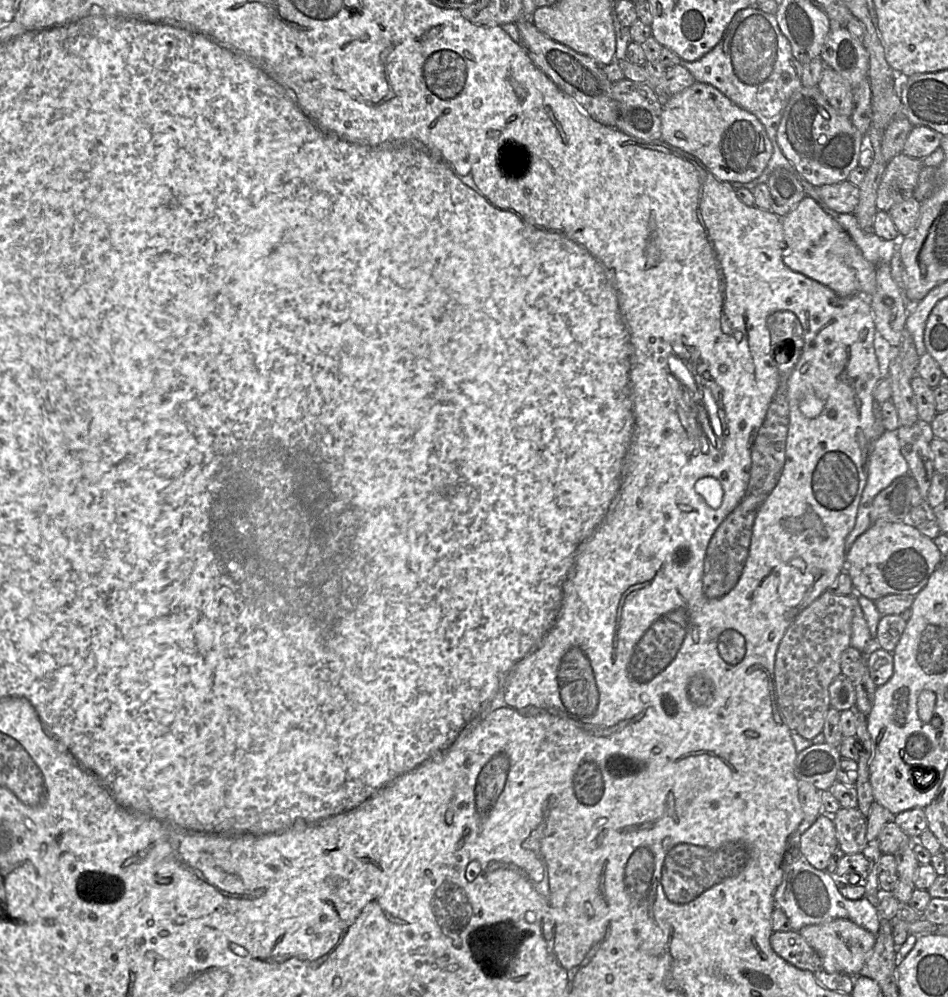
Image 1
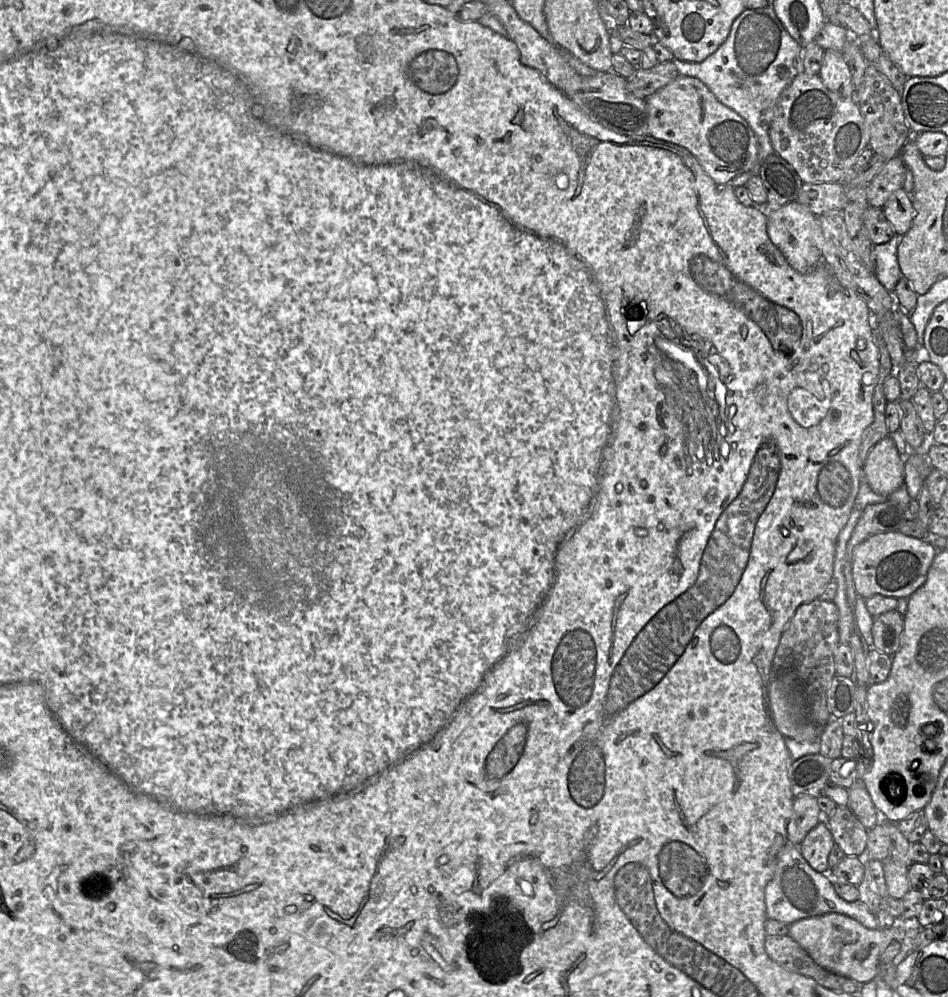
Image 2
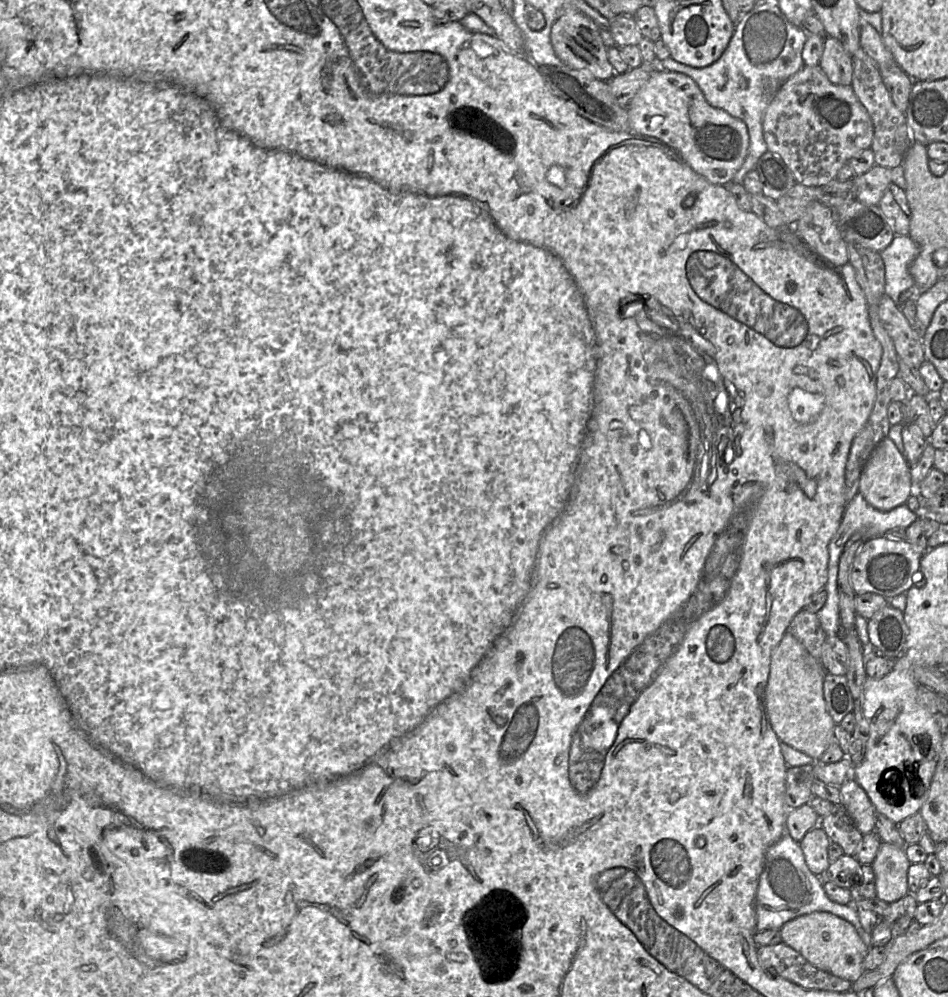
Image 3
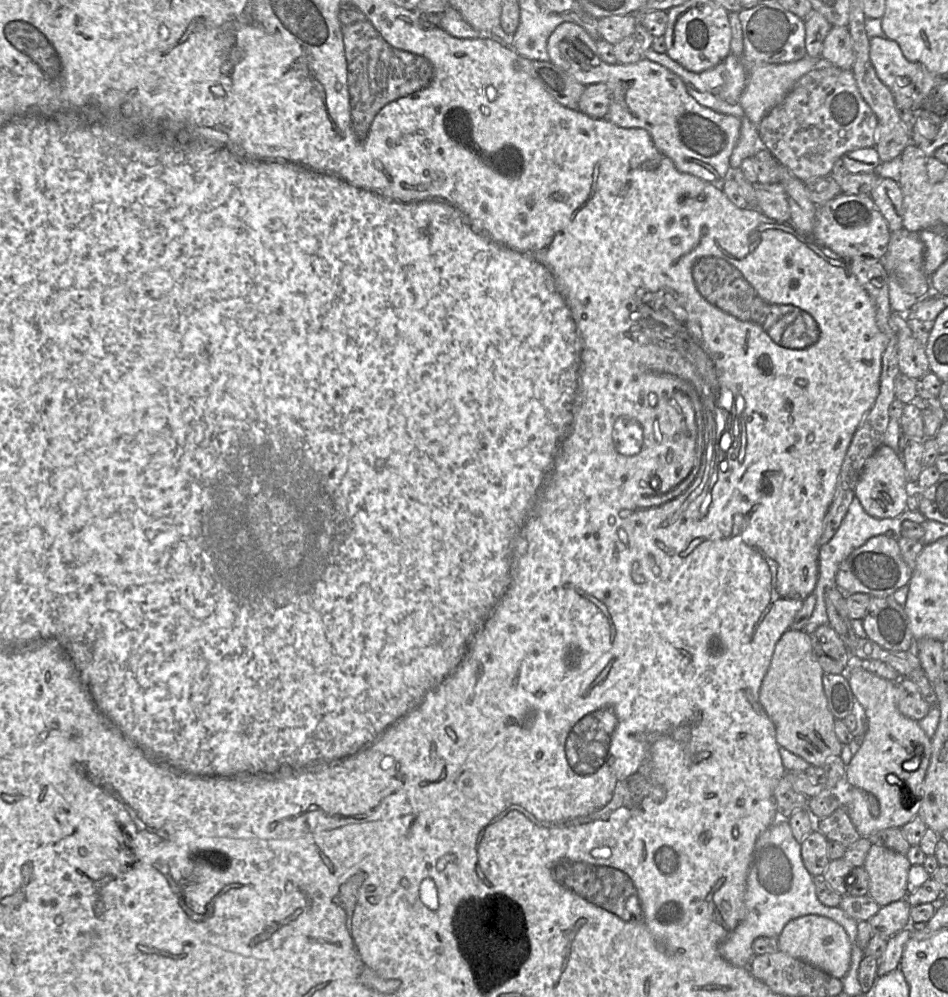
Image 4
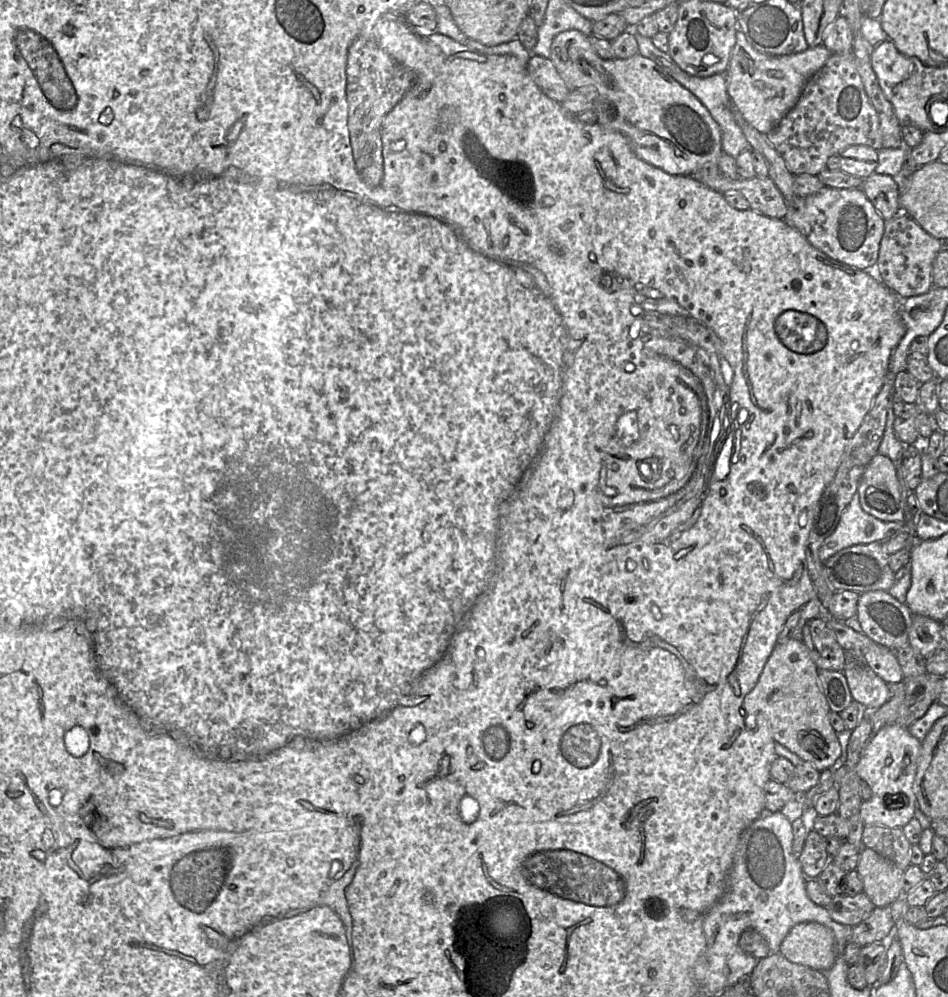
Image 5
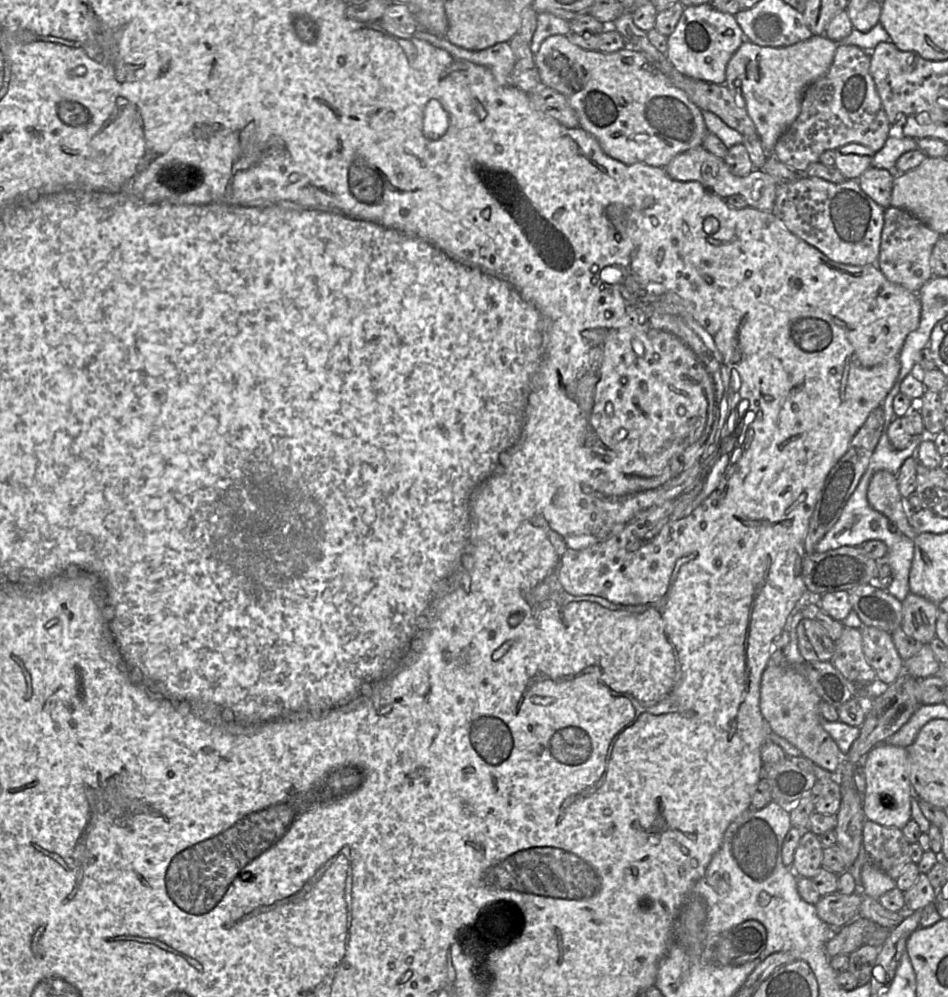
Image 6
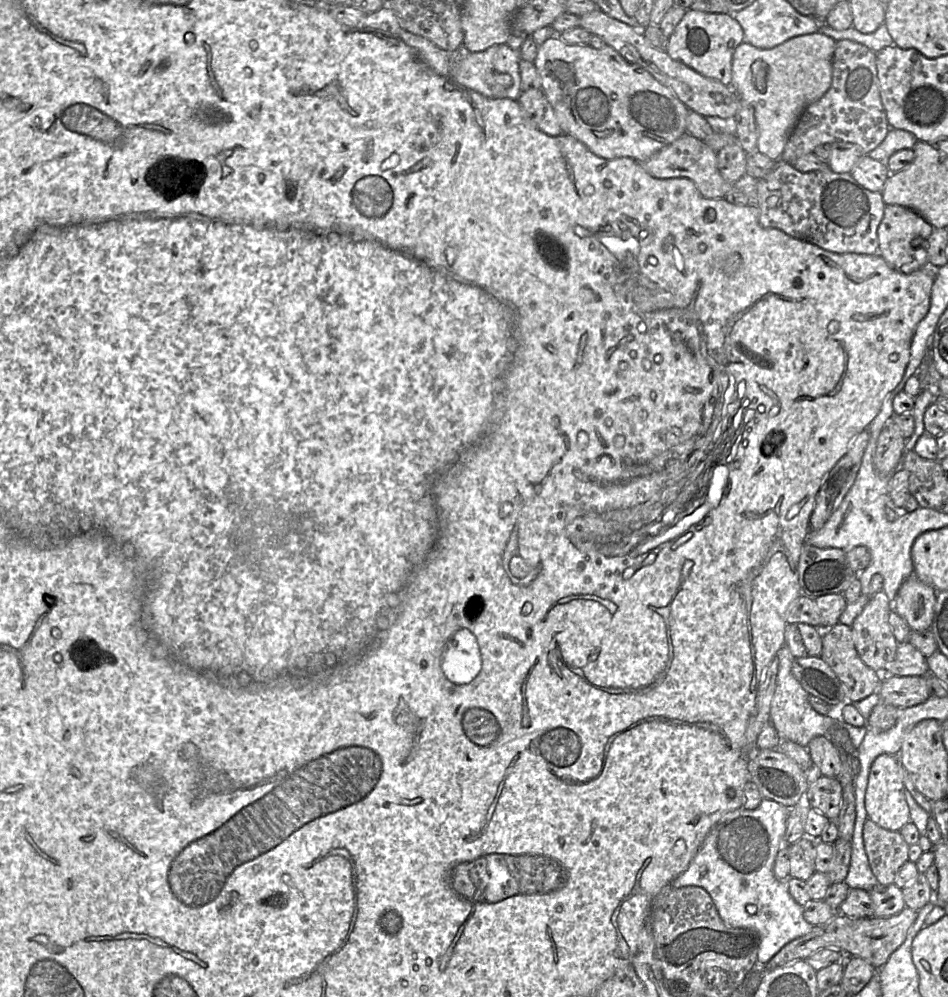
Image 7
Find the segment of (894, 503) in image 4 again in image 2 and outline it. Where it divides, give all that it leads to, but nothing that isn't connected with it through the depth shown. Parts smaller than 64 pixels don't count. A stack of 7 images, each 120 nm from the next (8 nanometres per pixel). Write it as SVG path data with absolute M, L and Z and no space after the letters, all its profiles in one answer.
M890 436L879 441L863 465L863 477L877 494L889 496L904 484L905 461Z

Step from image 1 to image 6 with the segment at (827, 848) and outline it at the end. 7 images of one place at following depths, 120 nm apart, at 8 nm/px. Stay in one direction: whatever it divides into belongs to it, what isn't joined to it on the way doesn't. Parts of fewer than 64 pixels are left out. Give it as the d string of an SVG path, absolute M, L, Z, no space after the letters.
M807 831L794 853L793 872L798 877L813 878L822 867L823 848L819 836Z

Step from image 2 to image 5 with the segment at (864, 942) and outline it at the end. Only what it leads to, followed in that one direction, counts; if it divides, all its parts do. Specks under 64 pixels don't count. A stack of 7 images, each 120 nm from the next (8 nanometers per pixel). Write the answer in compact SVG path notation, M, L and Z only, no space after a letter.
M799 923L781 942L779 954L792 963L826 972L836 960L836 939L833 931L825 925Z

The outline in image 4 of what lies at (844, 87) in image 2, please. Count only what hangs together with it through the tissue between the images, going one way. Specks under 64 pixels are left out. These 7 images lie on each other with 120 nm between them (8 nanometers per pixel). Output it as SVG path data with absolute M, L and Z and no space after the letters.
M833 25L822 46L821 58L843 70L851 70L855 55L848 27Z

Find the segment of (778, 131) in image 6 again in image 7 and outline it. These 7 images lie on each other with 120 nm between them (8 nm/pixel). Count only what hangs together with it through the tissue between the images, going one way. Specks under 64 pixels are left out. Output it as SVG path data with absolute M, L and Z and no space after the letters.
M822 33L791 38L771 49L756 48L744 41L732 57L731 86L742 102L754 110L758 128L757 149L778 161L789 136L805 109L819 100L832 83L832 59L836 41Z

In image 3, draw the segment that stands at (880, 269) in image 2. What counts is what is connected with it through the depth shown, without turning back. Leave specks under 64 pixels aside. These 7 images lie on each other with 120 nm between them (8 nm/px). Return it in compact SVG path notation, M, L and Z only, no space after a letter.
M895 235L892 242L879 253L885 266L885 293L899 305L900 296L907 291L913 291L915 287L909 267L917 257L919 248L909 235Z

